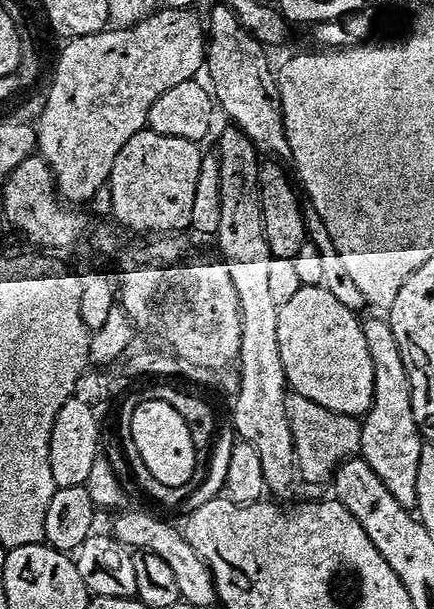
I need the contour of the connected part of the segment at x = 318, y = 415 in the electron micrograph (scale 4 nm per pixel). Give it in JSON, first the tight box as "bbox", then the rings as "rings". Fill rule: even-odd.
{"bbox":[287,395,361,484],"rings":[[[293,395],[287,405],[290,418],[293,446],[295,448],[296,469],[300,480],[310,484],[326,483],[343,460],[355,457],[361,451],[361,421],[350,415],[340,414],[320,406],[319,403],[300,395]]]}

